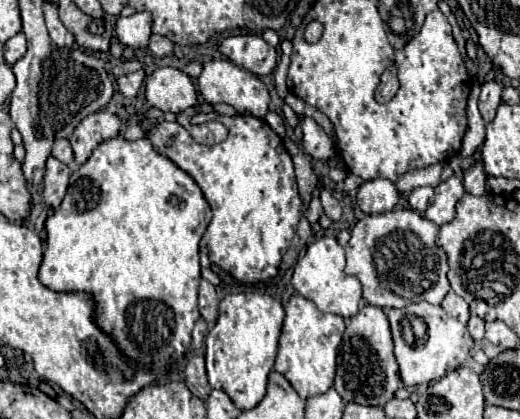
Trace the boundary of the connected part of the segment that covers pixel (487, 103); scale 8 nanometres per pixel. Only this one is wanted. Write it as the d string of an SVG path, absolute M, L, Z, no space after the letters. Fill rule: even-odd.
M486 82L482 84L482 94L480 94L480 114L484 118L484 122L492 122L496 116L496 108L500 106L500 94L502 94L502 86L496 82Z

